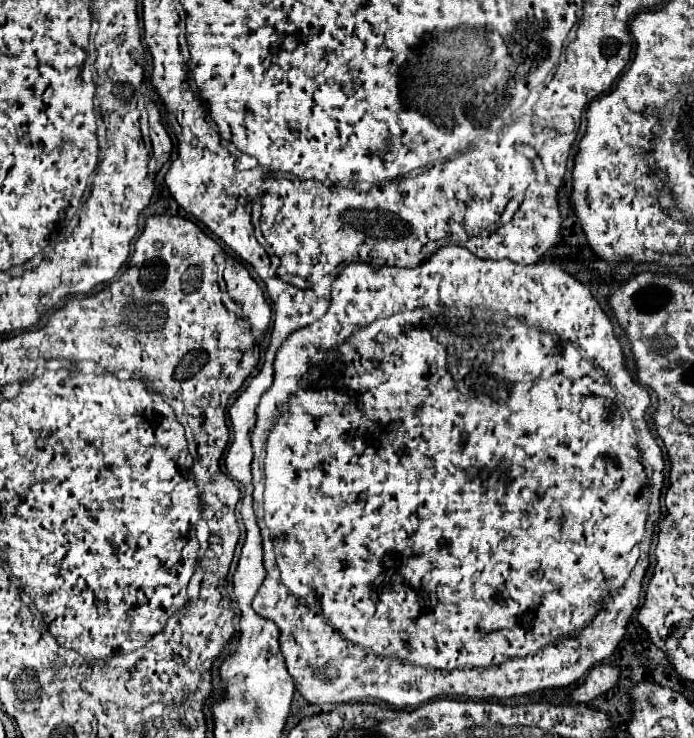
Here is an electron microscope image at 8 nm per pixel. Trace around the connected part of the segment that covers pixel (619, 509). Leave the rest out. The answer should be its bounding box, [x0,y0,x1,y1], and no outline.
[251,245,665,709]

